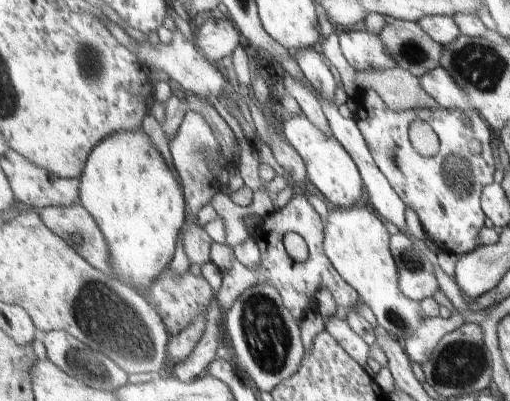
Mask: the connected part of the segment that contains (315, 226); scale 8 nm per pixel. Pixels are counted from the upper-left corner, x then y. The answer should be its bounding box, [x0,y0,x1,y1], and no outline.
[217,190,362,321]

